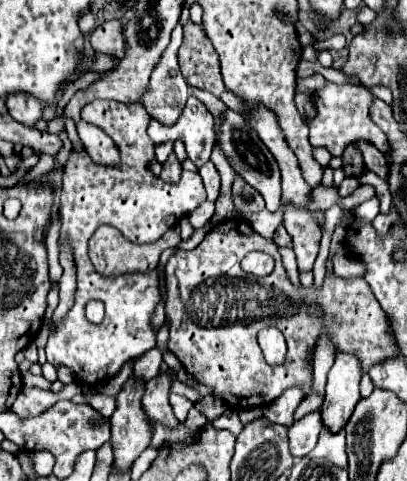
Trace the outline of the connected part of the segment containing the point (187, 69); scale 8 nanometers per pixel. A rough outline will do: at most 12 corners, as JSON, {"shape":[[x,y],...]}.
{"shape":[[184,25],[178,55],[190,87],[224,93],[220,59],[202,25]]}

